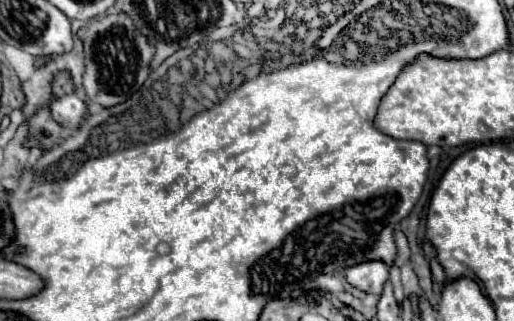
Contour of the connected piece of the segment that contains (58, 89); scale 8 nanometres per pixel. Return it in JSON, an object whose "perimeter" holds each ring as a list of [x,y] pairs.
{"perimeter":[[[64,72],[56,74],[56,78],[54,78],[54,96],[56,96],[56,98],[60,98],[60,96],[70,94],[70,92],[72,92],[70,76],[68,76],[68,74],[64,74]]]}

